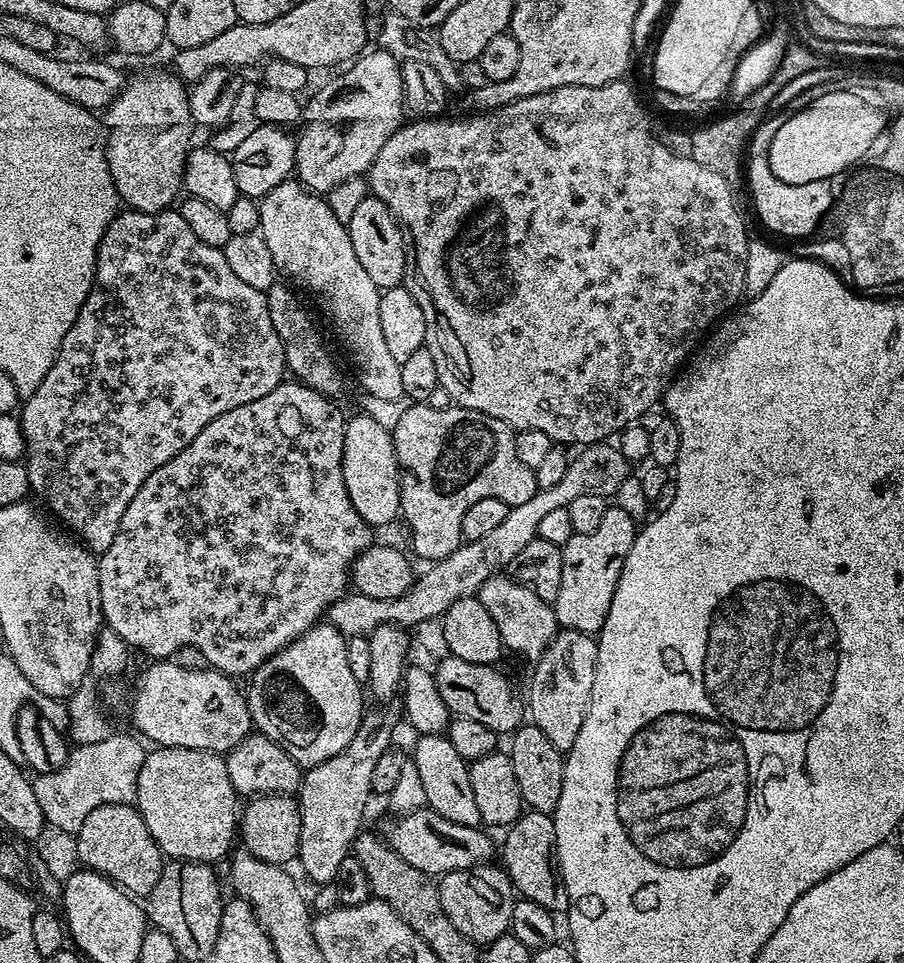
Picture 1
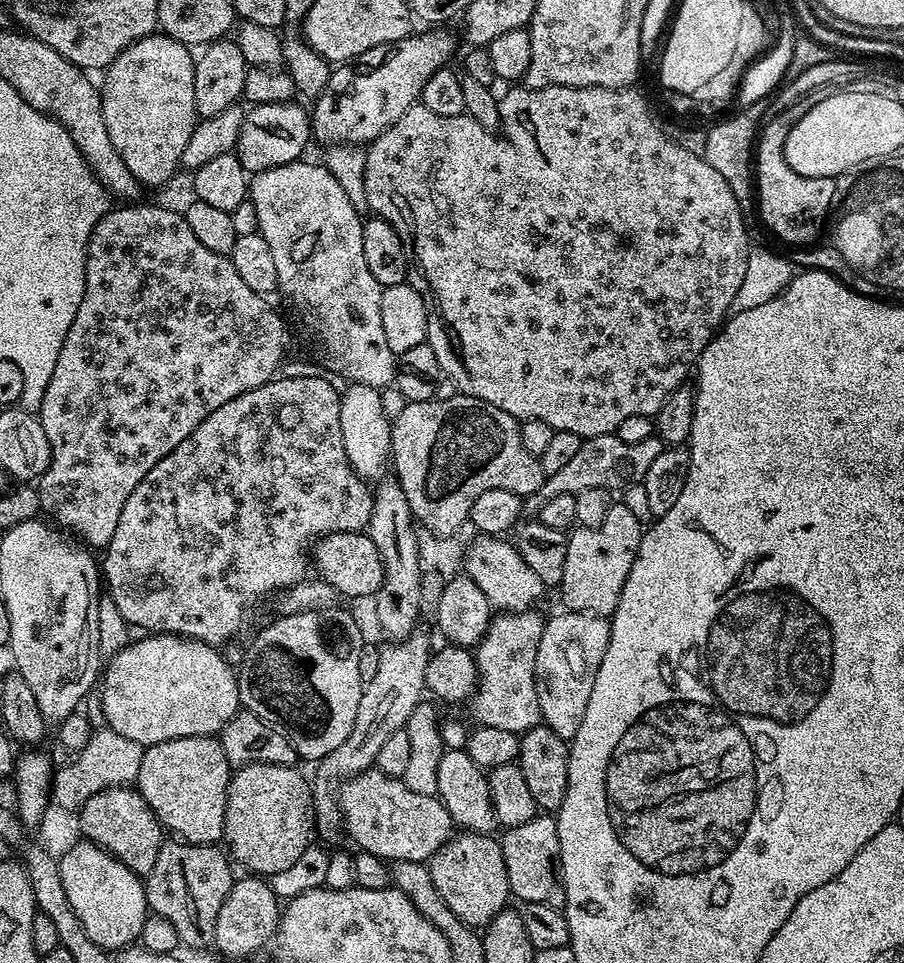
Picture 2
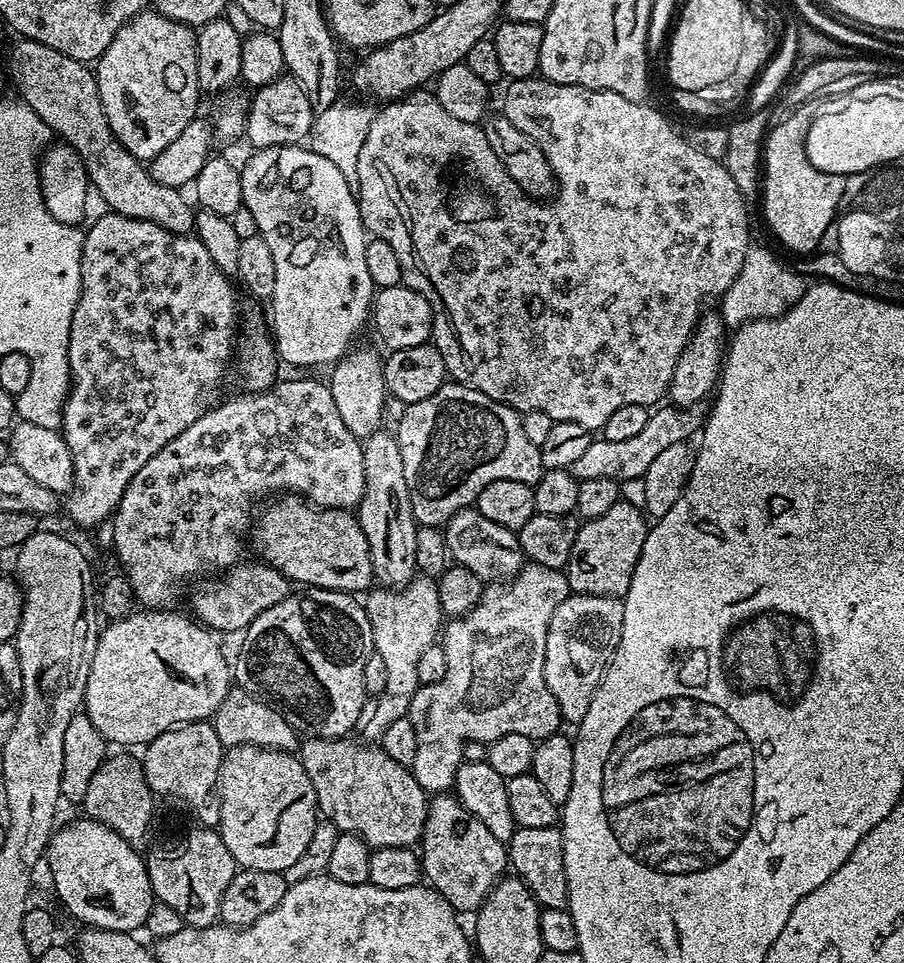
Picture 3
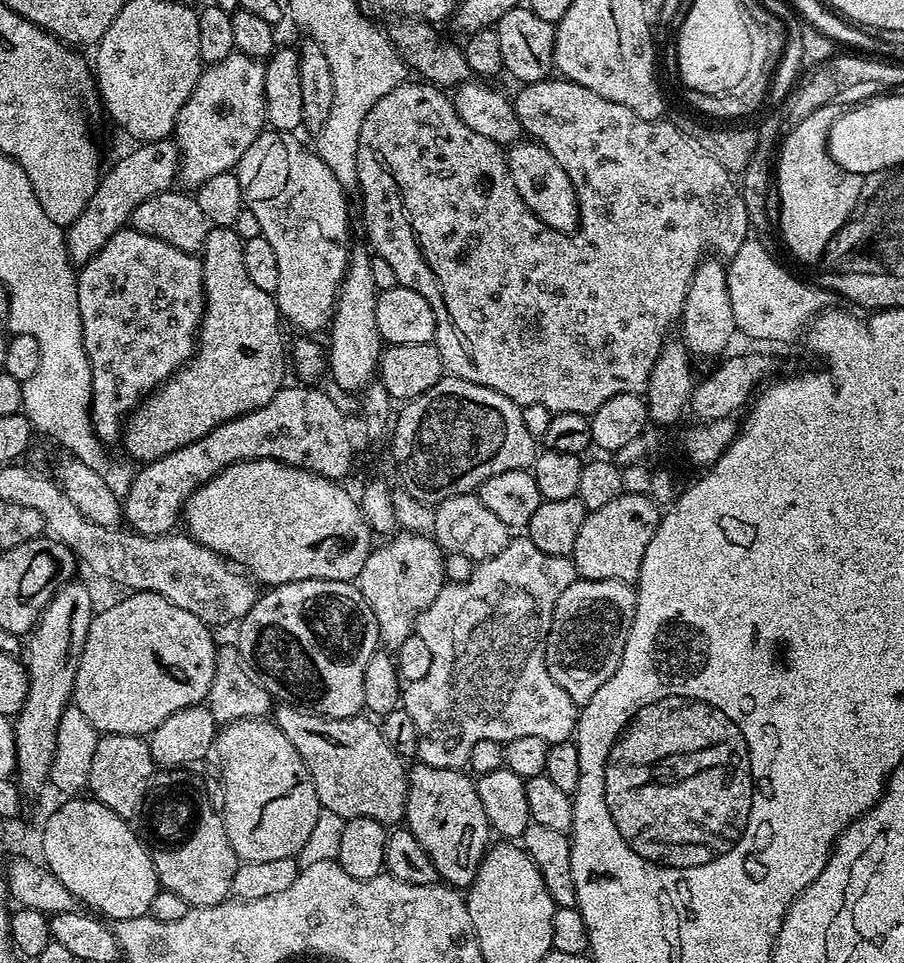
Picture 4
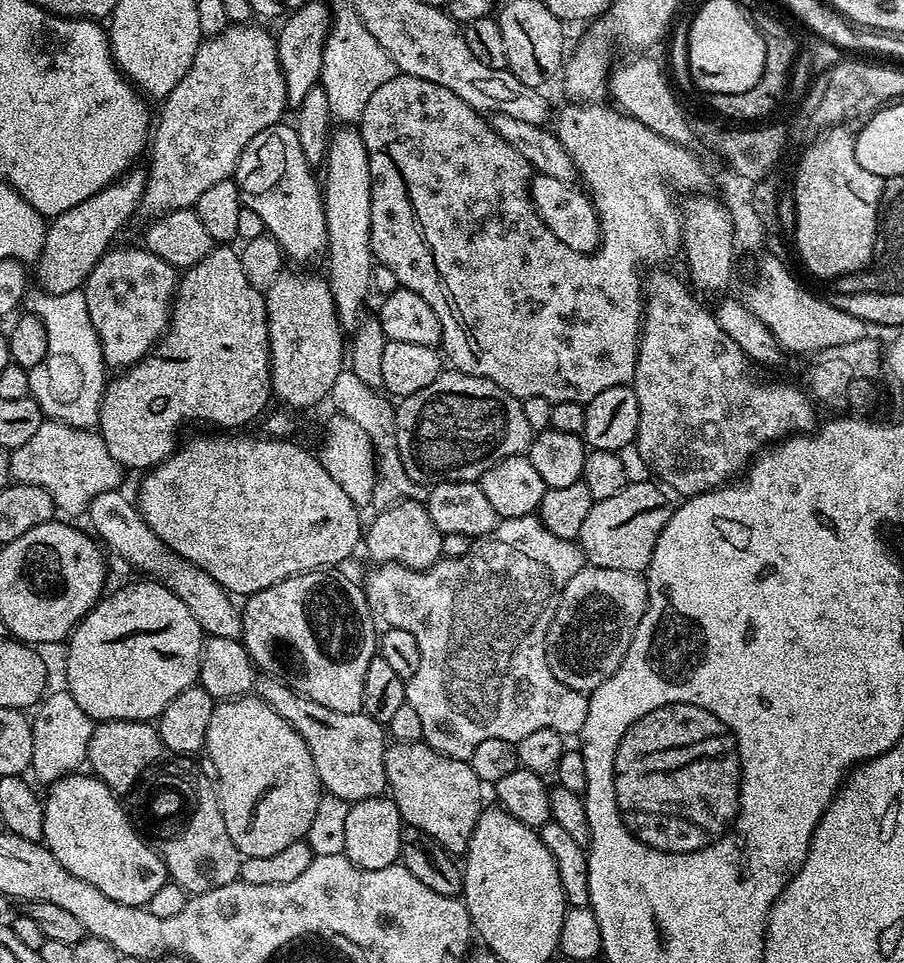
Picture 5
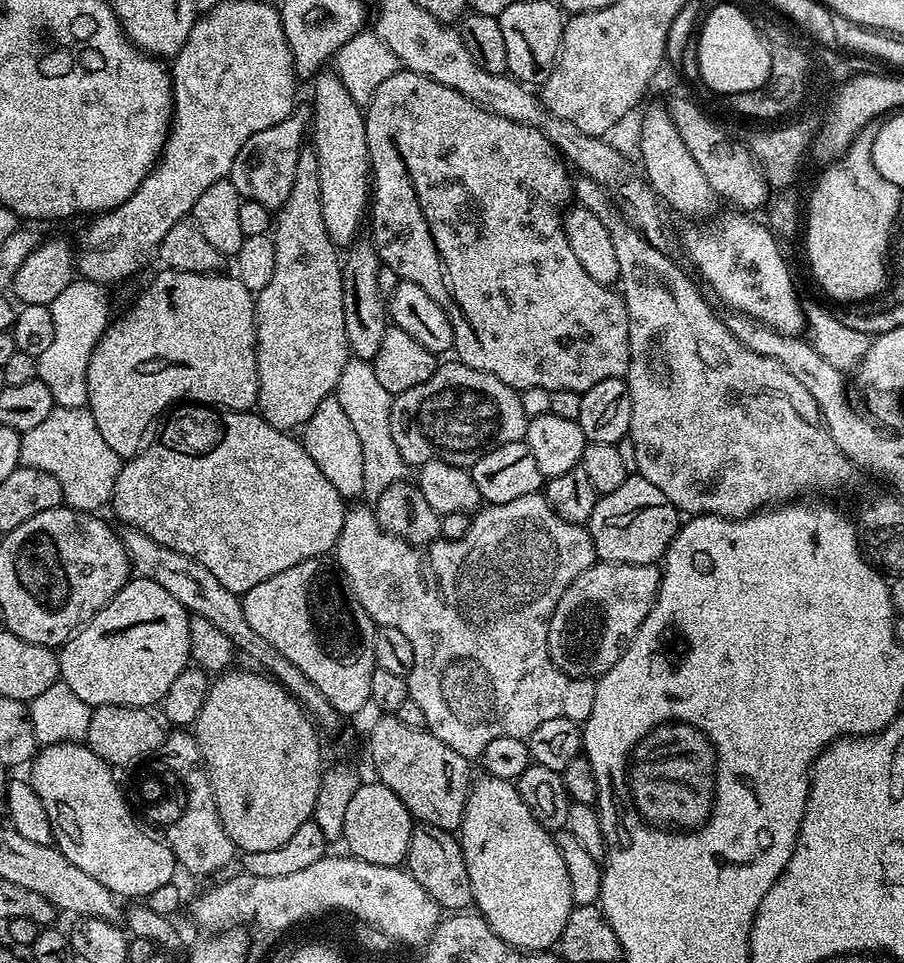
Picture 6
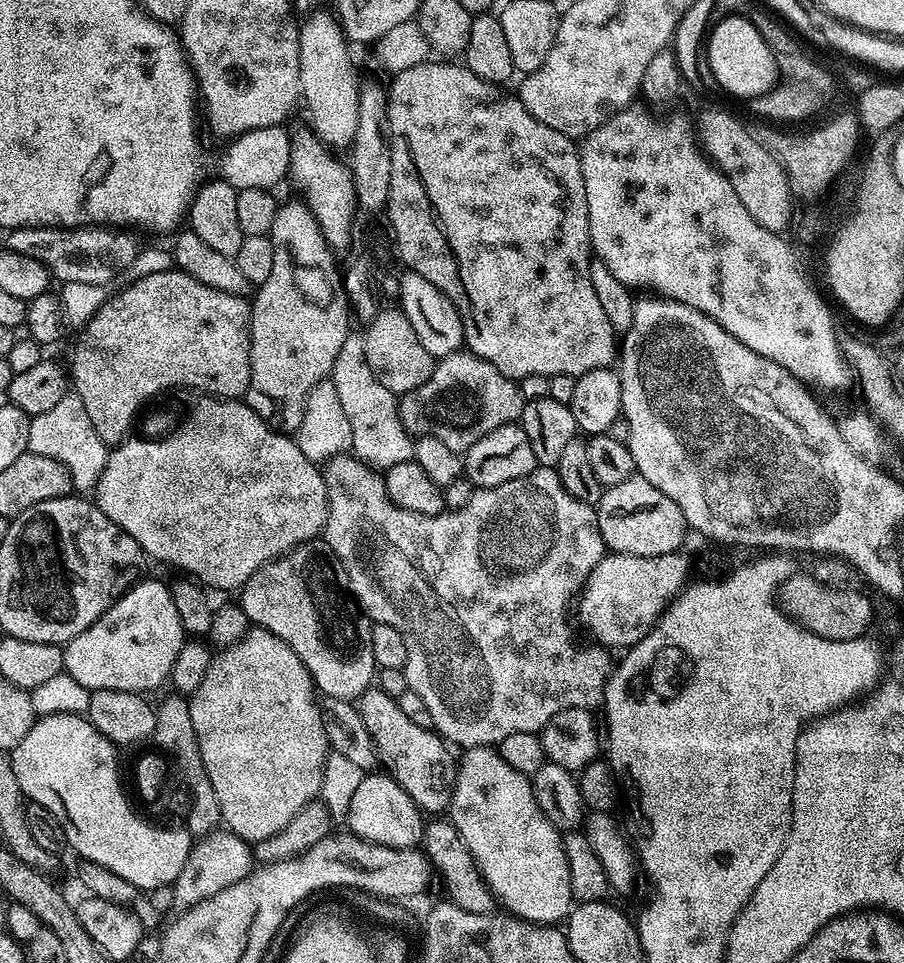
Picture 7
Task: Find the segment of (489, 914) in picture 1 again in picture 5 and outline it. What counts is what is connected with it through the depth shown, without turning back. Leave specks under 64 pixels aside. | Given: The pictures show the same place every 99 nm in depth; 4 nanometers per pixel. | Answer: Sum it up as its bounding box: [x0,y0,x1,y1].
[385,742,482,857]

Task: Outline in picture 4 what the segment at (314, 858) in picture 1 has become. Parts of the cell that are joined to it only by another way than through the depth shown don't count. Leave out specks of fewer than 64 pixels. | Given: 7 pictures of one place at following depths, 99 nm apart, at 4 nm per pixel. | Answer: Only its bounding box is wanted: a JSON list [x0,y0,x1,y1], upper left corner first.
[354,530,446,650]

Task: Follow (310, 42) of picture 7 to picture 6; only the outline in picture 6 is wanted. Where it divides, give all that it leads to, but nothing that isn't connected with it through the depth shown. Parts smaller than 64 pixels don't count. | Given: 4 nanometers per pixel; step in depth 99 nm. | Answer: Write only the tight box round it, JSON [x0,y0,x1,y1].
[310,71,370,246]

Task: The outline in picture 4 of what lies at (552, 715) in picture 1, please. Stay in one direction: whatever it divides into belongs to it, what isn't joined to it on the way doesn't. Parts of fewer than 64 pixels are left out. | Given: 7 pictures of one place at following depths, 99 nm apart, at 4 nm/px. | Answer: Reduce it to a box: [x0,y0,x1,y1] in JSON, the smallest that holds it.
[546,578,636,705]

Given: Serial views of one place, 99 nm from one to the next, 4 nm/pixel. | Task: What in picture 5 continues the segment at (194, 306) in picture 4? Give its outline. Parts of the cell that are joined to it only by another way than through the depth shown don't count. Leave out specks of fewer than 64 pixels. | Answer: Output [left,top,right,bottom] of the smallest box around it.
[82,246,177,369]

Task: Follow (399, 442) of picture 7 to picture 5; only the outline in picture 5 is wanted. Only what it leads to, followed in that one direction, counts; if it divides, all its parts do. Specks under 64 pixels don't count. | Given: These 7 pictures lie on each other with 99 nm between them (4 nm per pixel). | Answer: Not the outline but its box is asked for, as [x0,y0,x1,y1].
[329,368,429,511]

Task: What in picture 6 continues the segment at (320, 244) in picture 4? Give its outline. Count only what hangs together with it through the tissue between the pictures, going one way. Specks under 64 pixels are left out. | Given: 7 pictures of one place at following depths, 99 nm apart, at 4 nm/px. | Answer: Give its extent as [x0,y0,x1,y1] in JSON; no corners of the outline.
[230,119,306,210]

